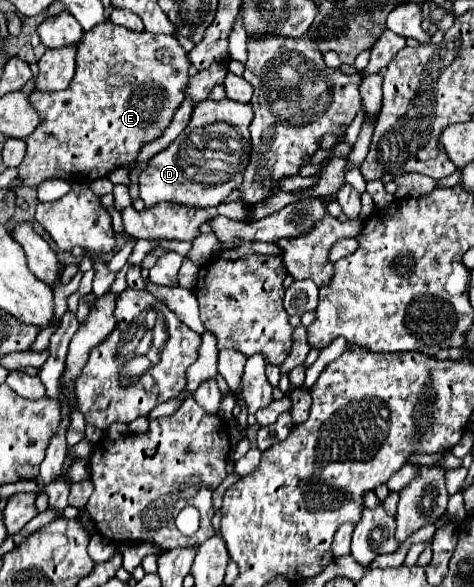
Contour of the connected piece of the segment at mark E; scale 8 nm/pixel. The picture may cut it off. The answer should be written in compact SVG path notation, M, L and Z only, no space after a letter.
M109 20L105 26L85 32L77 50L77 70L69 88L63 92L31 94L31 100L37 112L43 114L45 124L25 138L27 154L19 166L19 178L25 186L39 186L47 178L89 184L107 176L115 168L135 164L141 148L163 136L163 130L169 126L173 114L185 100L189 66L191 60L175 36L131 32Z

